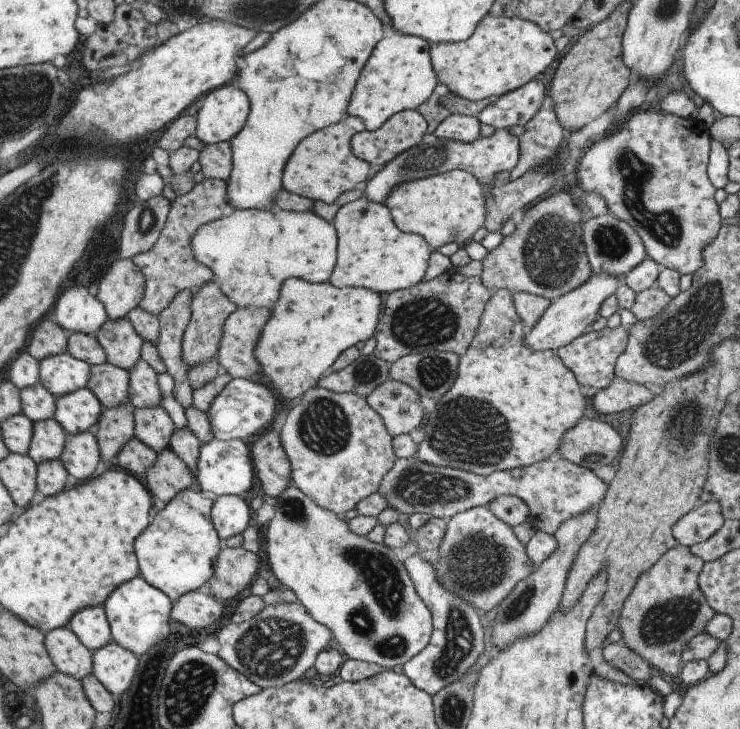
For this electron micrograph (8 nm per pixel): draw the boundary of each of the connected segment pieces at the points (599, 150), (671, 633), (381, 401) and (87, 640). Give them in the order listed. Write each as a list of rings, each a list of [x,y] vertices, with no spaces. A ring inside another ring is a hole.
[[[652,107],[649,110],[645,110],[645,112],[633,111],[625,122],[622,122],[614,130],[607,132],[605,138],[601,138],[601,140],[597,140],[597,143],[589,146],[587,152],[585,152],[585,154],[581,156],[581,160],[579,160],[579,166],[577,166],[575,171],[575,178],[577,178],[579,189],[585,194],[587,192],[597,192],[597,194],[601,194],[601,198],[603,198],[605,204],[607,204],[608,213],[619,218],[619,220],[623,220],[634,229],[634,232],[641,238],[641,245],[650,260],[653,260],[661,268],[665,267],[677,270],[679,275],[692,274],[702,266],[703,248],[715,239],[721,227],[718,206],[715,204],[713,198],[715,189],[709,183],[706,174],[708,155],[710,152],[710,136],[708,135],[708,129],[705,128],[699,120],[680,118],[673,114],[667,114],[667,112],[657,111],[657,109]]]
[[[684,545],[673,546],[637,578],[623,602],[618,620],[621,643],[639,658],[645,658],[654,673],[659,672],[663,677],[679,677],[679,654],[693,636],[702,633],[716,614],[697,587],[697,578],[704,563]]]
[[[392,379],[379,384],[364,400],[381,416],[385,430],[392,438],[421,427],[425,419],[417,392]]]
[[[87,606],[75,612],[67,627],[87,650],[93,652],[112,641],[102,606]]]

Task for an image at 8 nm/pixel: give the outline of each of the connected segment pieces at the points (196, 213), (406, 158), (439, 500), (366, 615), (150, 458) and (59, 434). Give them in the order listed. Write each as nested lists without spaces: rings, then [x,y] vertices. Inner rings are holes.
[[[204,178],[199,184],[194,184],[192,190],[177,196],[170,202],[170,208],[166,215],[166,220],[154,246],[149,250],[132,257],[132,262],[144,277],[144,292],[139,300],[139,308],[145,314],[157,316],[161,314],[163,308],[173,300],[179,290],[194,291],[201,288],[205,282],[213,278],[211,270],[203,264],[193,260],[191,252],[191,236],[193,232],[213,220],[219,220],[232,214],[233,210],[229,208],[224,200],[226,184],[223,180],[217,178]]]
[[[507,129],[495,130],[495,134],[487,136],[487,138],[478,137],[471,144],[463,144],[461,142],[453,142],[453,140],[443,140],[437,146],[416,145],[390,162],[387,162],[383,168],[370,176],[363,190],[364,198],[375,204],[387,202],[387,194],[409,180],[425,179],[429,176],[437,175],[449,170],[460,169],[469,172],[475,176],[475,180],[486,188],[492,186],[495,174],[499,172],[511,172],[517,165],[519,155],[519,140],[517,136],[513,136]]]
[[[396,458],[389,472],[381,478],[376,494],[381,494],[387,500],[388,508],[401,514],[424,513],[443,520],[469,508],[487,506],[497,496],[514,495],[527,505],[533,528],[553,535],[565,520],[571,520],[573,516],[577,518],[579,514],[598,507],[605,496],[605,490],[607,484],[589,468],[582,468],[564,459],[538,461],[533,465],[494,471],[482,476],[460,469],[425,464],[414,458]]]
[[[292,484],[275,498],[273,518],[265,526],[265,554],[273,577],[295,594],[310,618],[331,632],[349,659],[392,669],[405,664],[427,646],[432,630],[429,610],[417,598],[405,566],[392,550],[366,536],[353,534],[346,520],[317,506]]]
[[[134,437],[119,450],[117,454],[117,467],[127,471],[134,477],[145,474],[145,470],[155,464],[155,452],[136,440]]]
[[[52,417],[32,424],[33,434],[27,450],[29,458],[35,462],[35,465],[57,460],[65,448],[66,433]]]

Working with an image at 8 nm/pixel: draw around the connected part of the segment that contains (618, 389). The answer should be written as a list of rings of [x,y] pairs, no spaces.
[[[614,377],[609,386],[600,389],[591,399],[593,410],[599,414],[610,414],[643,406],[653,394],[643,386]]]

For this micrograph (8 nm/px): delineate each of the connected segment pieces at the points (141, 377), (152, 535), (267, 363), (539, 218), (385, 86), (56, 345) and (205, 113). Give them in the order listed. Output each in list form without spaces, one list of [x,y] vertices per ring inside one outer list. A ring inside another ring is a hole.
[[[143,360],[135,362],[135,366],[127,374],[129,374],[127,398],[132,409],[161,406],[157,375]]]
[[[189,487],[175,494],[161,512],[152,513],[147,528],[133,544],[139,575],[149,586],[163,592],[171,602],[187,592],[203,589],[211,578],[221,541],[213,524],[210,510],[213,498],[197,488]]]
[[[293,277],[283,282],[253,350],[260,373],[269,380],[279,403],[292,406],[292,401],[316,387],[343,350],[374,336],[381,308],[379,294],[362,287],[307,284]]]
[[[567,192],[552,193],[543,200],[537,200],[524,209],[521,222],[515,226],[515,230],[509,236],[503,237],[501,244],[493,250],[489,250],[481,260],[483,270],[479,276],[483,286],[492,294],[497,290],[507,290],[512,294],[518,291],[529,292],[555,301],[559,296],[575,290],[577,286],[585,284],[592,276],[589,268],[583,242],[581,242],[581,212],[573,205],[573,197]]]
[[[389,29],[384,32],[385,35],[375,44],[365,66],[361,68],[347,104],[347,115],[361,118],[364,131],[377,130],[393,114],[417,109],[438,84],[429,60],[430,45],[423,38],[398,34]]]
[[[41,320],[27,342],[27,352],[31,354],[31,358],[37,361],[47,358],[47,356],[55,356],[63,354],[67,350],[68,333],[59,328],[55,322],[51,320]]]
[[[232,82],[201,98],[195,114],[195,136],[204,146],[228,143],[243,128],[249,114],[247,96]]]

